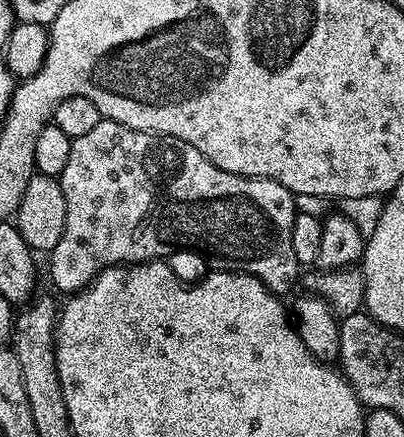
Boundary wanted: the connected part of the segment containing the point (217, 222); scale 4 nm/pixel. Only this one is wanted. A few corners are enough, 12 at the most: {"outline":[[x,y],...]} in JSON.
{"outline":[[165,134],[72,139],[65,295],[197,250],[277,296],[296,200]]}

